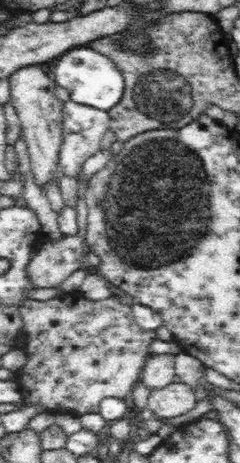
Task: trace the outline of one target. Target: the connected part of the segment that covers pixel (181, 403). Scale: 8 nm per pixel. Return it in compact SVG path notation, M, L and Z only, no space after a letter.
M170 383L160 390L150 391L147 399L147 408L152 410L154 417L158 419L168 419L186 414L196 406L197 398L194 389L186 383Z

